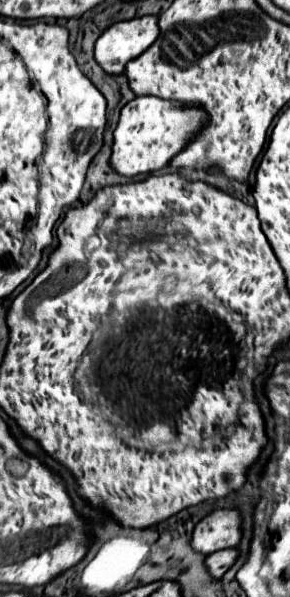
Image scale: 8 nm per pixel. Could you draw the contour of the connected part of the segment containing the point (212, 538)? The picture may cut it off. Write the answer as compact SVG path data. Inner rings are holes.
M235 508L213 510L193 530L191 546L199 554L213 554L221 548L235 548L241 540L241 512Z

